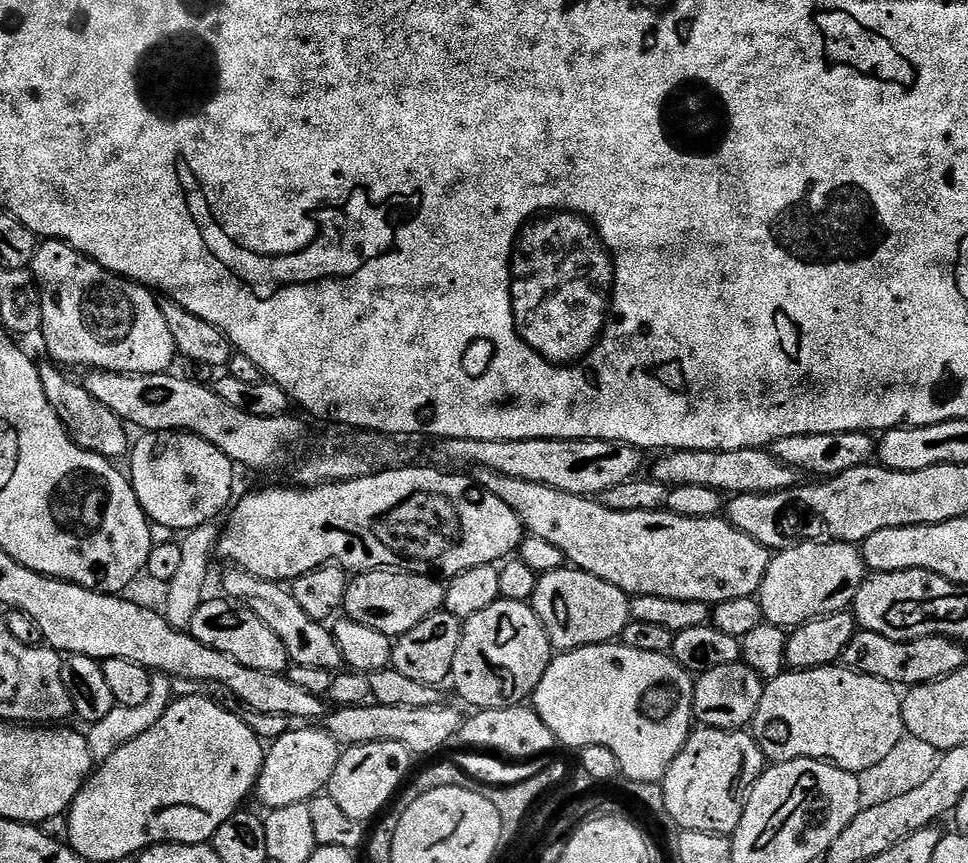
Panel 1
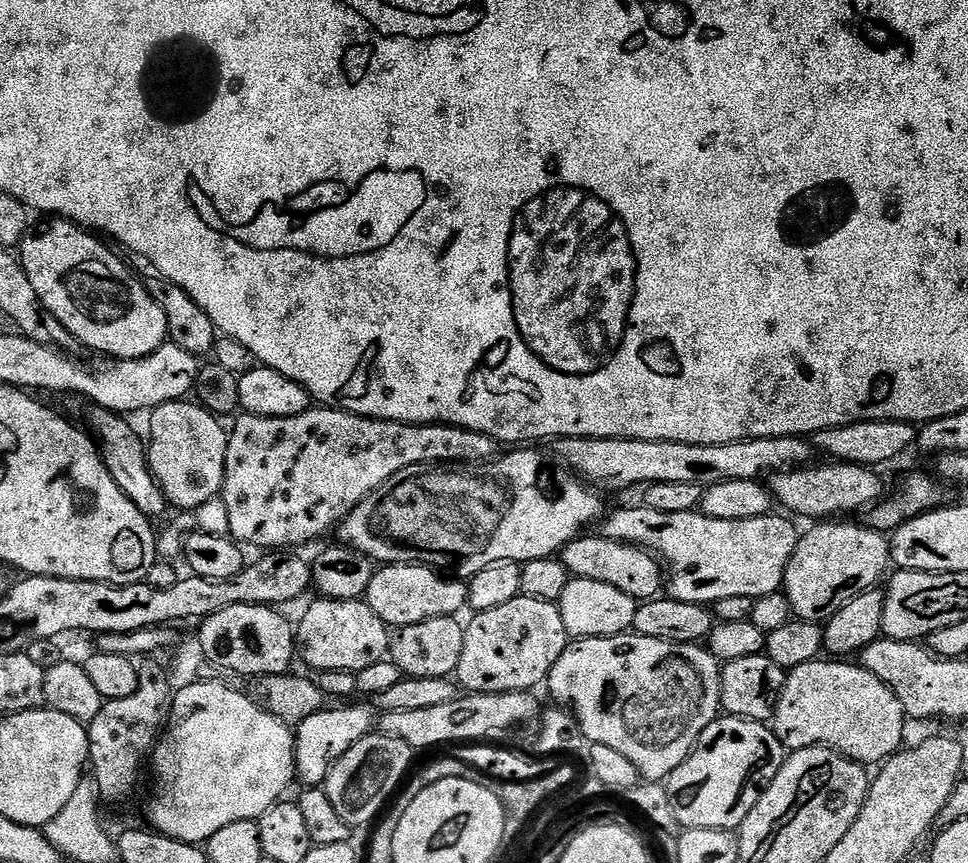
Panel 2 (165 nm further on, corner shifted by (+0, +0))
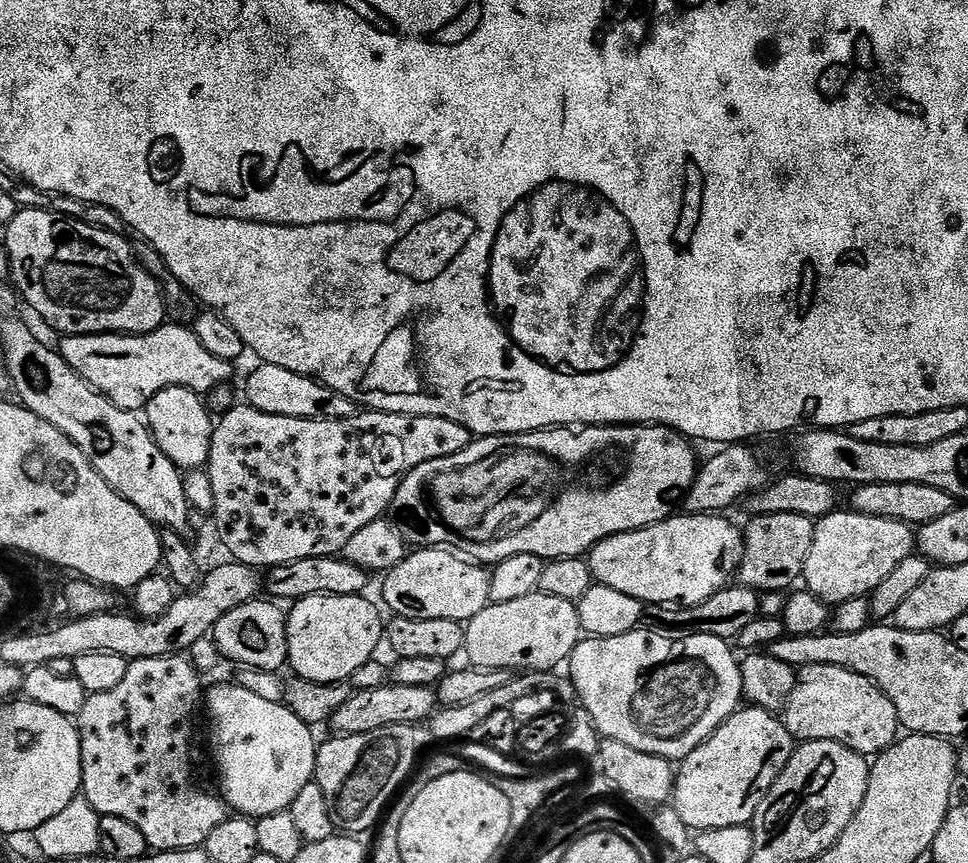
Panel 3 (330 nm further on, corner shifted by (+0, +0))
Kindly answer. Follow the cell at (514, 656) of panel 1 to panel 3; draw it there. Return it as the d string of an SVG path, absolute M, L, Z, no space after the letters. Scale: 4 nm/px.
M534 591L526 598L517 598L514 602L501 604L489 603L473 620L467 621L464 630L464 652L467 663L481 670L495 670L512 674L531 672L549 672L559 669L560 663L567 661L572 651L582 639L580 619L576 604L566 598L547 596L542 591Z

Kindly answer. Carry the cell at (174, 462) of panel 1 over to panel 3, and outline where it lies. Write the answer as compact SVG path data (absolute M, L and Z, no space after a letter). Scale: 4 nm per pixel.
M167 388L154 394L146 409L146 423L153 441L181 470L200 470L208 463L214 416L208 413L207 406L200 400L203 400L201 393L188 388Z

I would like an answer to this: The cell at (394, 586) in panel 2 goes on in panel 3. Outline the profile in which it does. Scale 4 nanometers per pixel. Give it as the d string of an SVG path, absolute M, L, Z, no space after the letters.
M422 548L412 550L405 555L404 561L394 566L383 577L384 600L392 611L393 617L402 618L450 618L467 622L473 620L490 603L490 572L487 567L461 558L455 551L442 548Z

